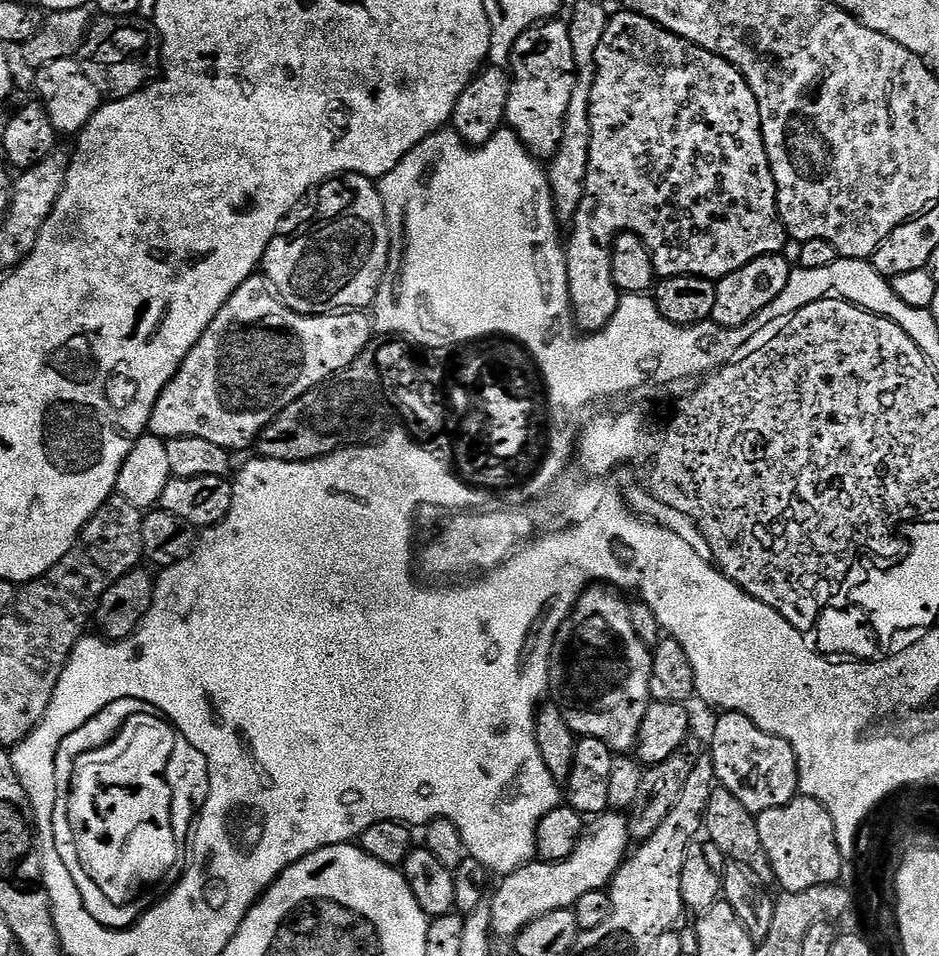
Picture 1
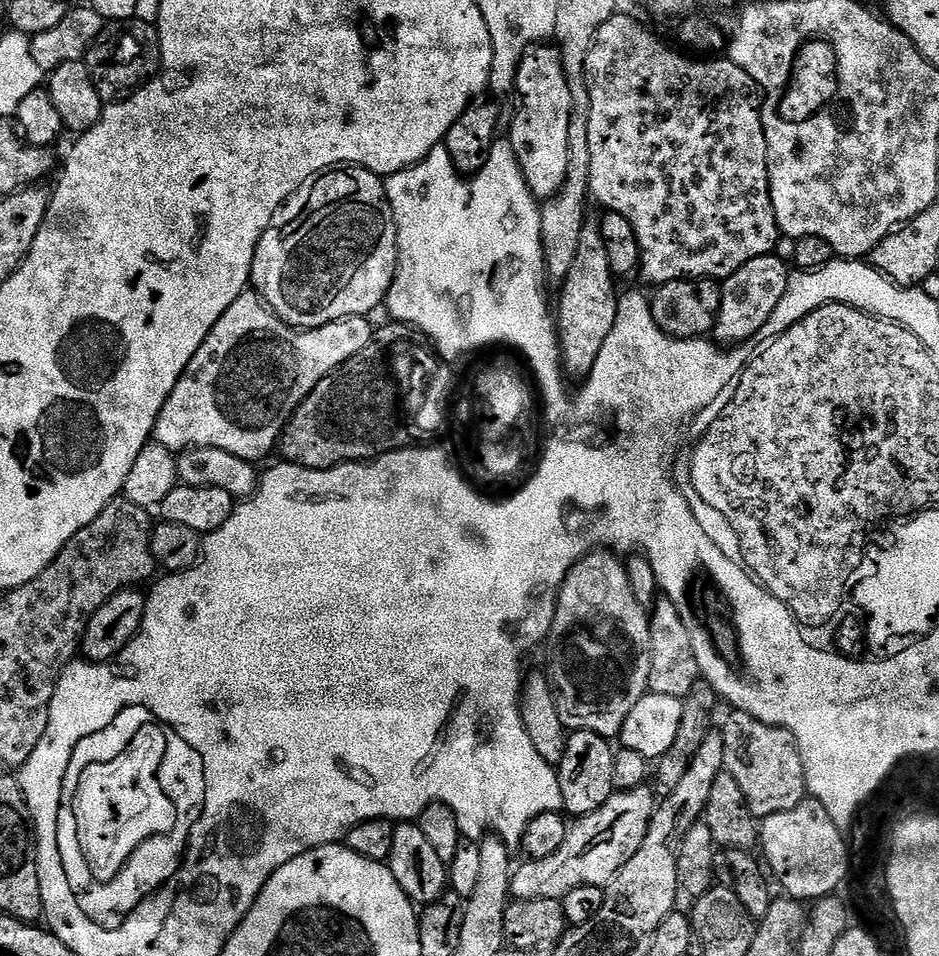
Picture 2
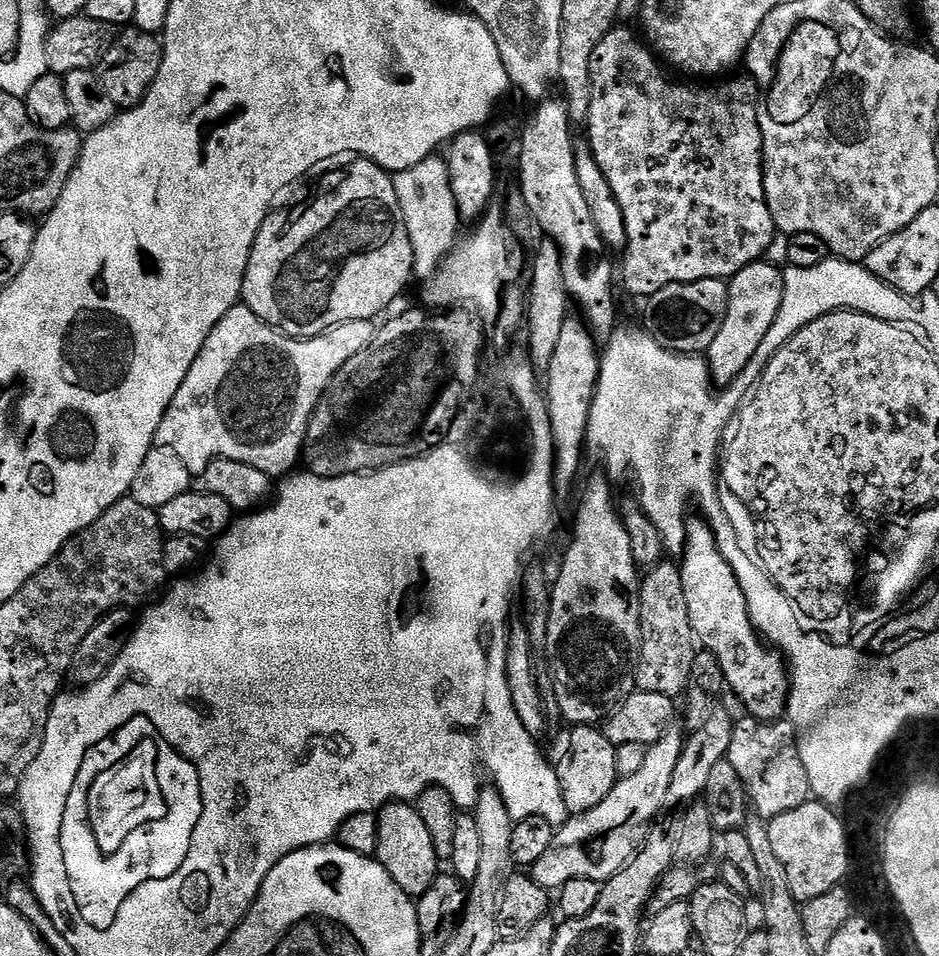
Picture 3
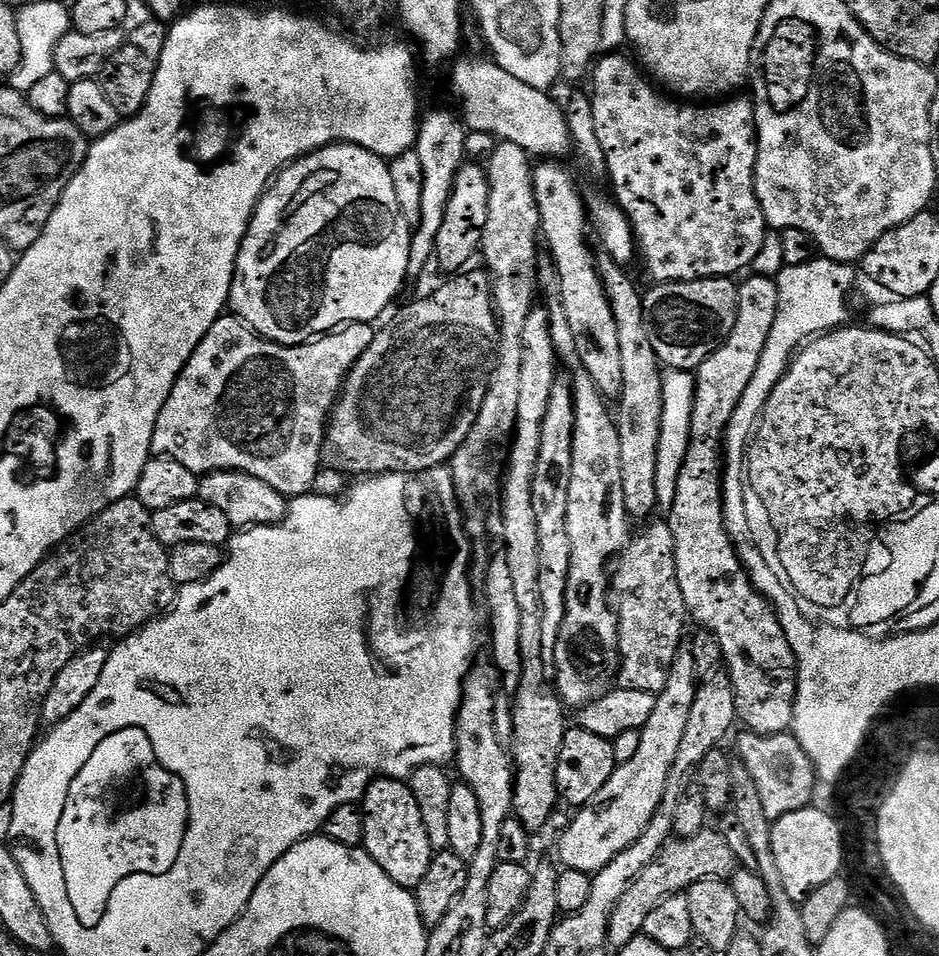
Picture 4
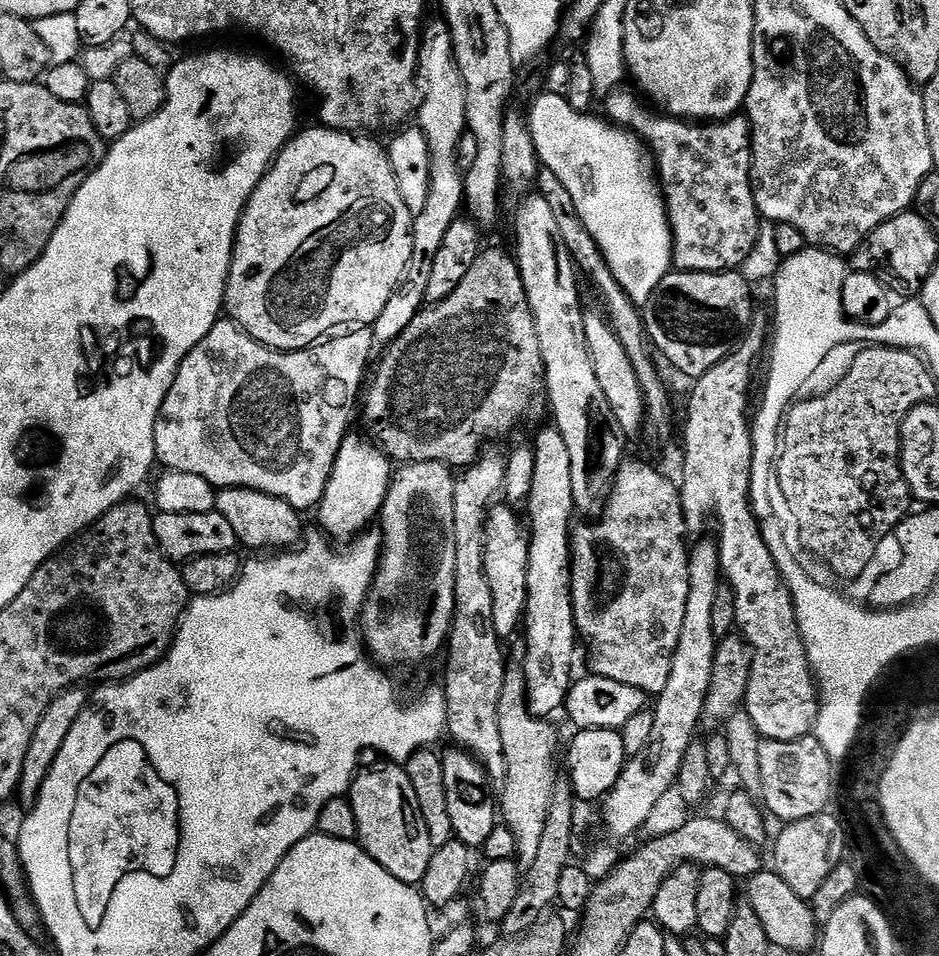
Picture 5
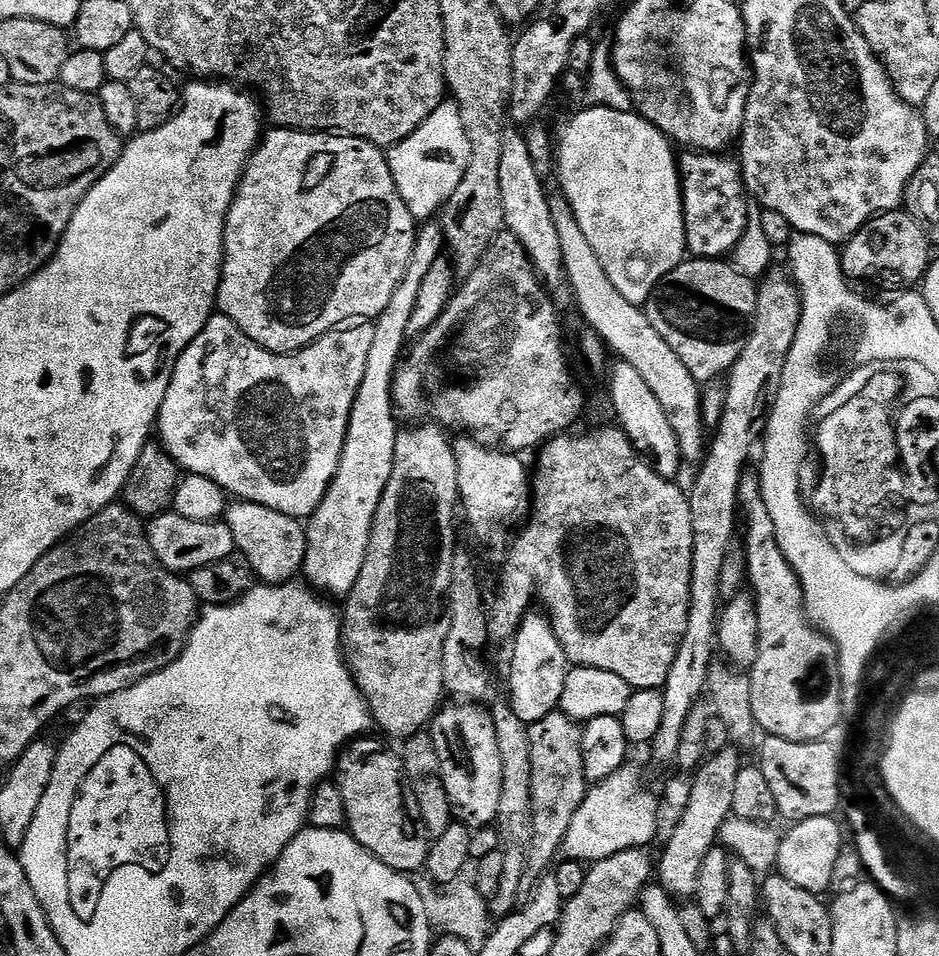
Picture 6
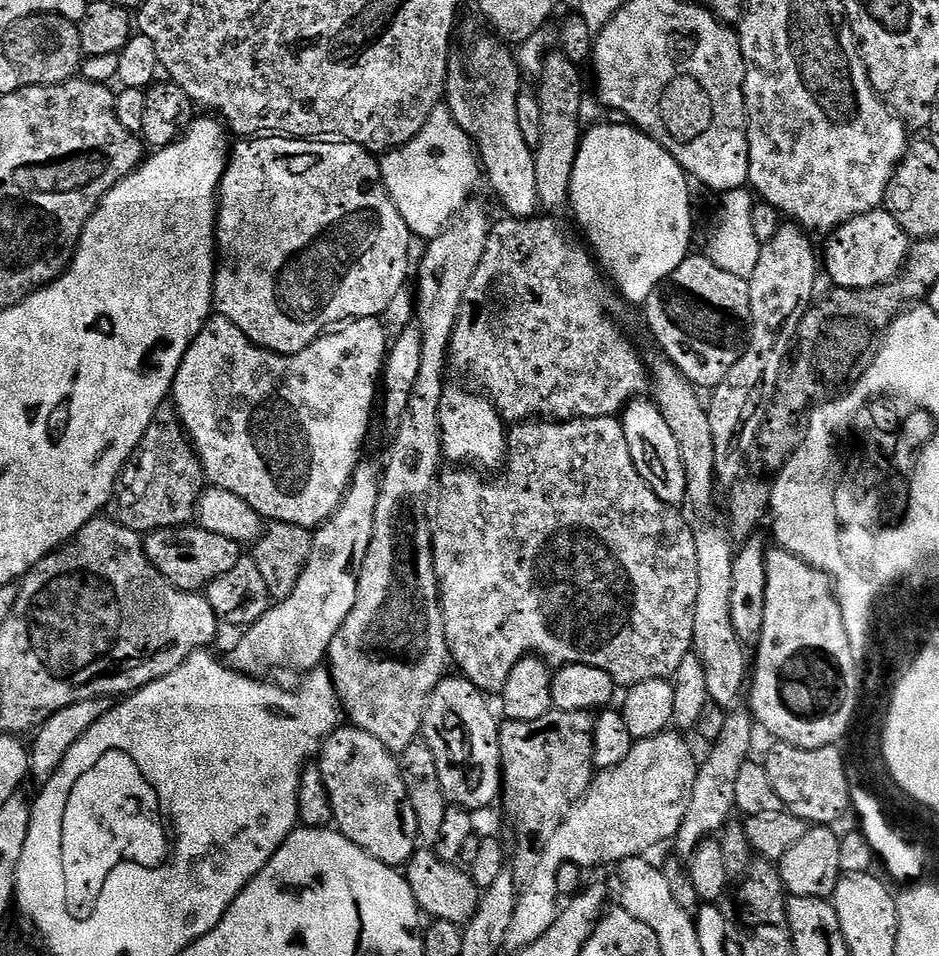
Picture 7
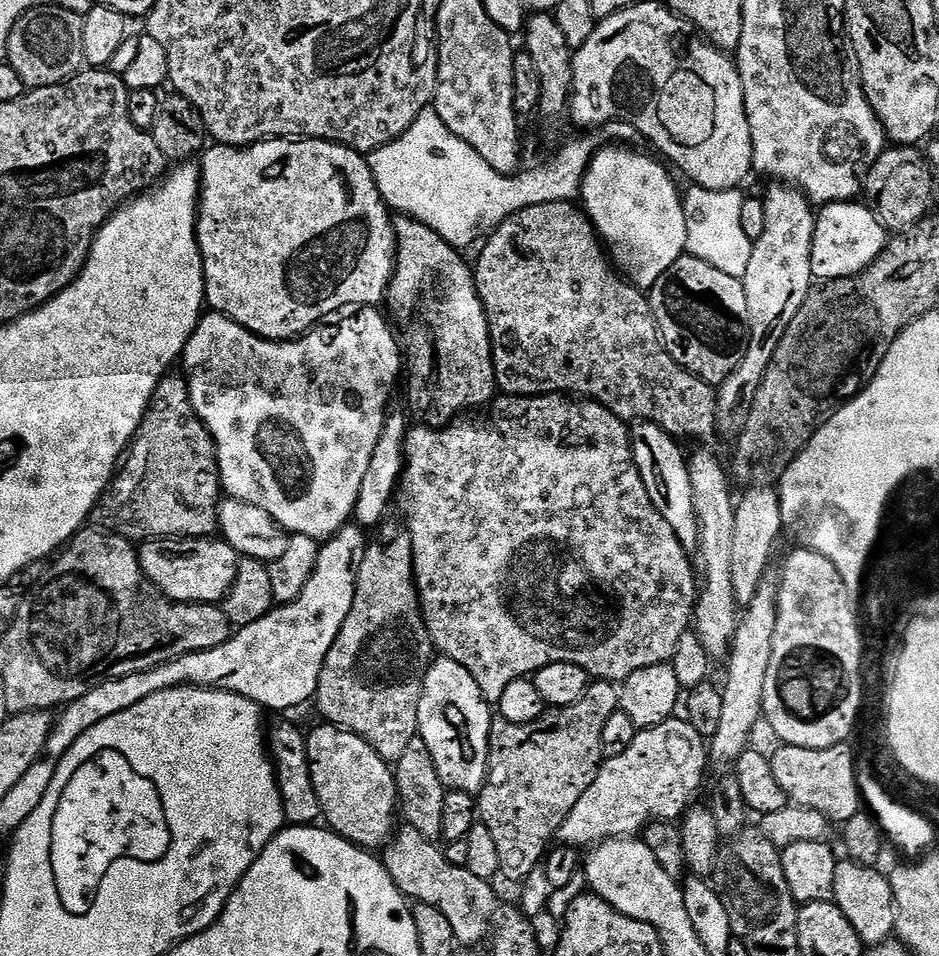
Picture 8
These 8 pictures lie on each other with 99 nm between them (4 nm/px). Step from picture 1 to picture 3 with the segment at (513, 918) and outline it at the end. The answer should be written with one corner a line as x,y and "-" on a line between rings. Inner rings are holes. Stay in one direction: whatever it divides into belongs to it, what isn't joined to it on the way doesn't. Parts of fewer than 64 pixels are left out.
669,727
658,742
649,744
643,766
636,773
617,779
614,790
610,790
594,810
569,815
568,821
556,828
550,850
530,869
532,879
549,890
558,890
574,878
607,882
640,851
640,845
648,839
649,828
665,809
670,778
674,778
674,766
678,766
678,758
682,758
686,736
677,728

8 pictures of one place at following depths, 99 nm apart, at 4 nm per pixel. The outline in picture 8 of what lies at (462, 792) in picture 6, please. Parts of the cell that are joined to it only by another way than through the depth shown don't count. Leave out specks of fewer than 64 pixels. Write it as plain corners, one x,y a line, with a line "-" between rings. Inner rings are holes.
440,656
433,659
424,673
424,685
418,702
418,734
426,742
426,750
430,750
430,758
434,758
434,770
438,770
438,778
442,778
445,789
454,792
470,792
478,794
488,777
488,747
490,746
490,730
494,712
482,690
478,690
478,682
474,682
470,670
466,666
458,666
450,658

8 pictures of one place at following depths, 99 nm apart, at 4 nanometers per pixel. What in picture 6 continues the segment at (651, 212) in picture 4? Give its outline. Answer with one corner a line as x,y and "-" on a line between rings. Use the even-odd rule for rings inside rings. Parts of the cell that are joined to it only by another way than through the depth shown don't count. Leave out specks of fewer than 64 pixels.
688,150
683,153
678,160
680,170
680,189
682,190
682,202
684,203
684,229
686,230
687,251
697,260
724,260
731,257
733,250
738,246
742,234
746,230
748,221
748,210
750,207
750,197
744,186
744,175
740,169
739,159
728,157
728,154
717,154
715,152
702,152
699,150

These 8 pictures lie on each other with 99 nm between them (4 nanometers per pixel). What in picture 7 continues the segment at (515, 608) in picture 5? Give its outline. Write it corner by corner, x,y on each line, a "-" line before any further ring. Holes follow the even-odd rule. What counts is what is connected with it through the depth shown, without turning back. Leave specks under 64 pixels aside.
452,387
445,391
440,407
440,447
443,455
454,460
455,465
464,466
469,463
467,460
473,460
474,463
481,464
476,465
481,469
499,469
508,454
506,421
487,395
472,392

